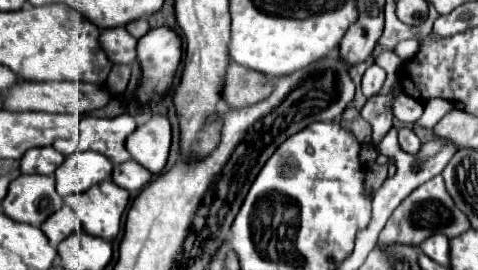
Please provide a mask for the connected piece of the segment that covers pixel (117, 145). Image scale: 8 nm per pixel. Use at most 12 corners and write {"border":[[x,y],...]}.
{"border":[[129,114],[83,116],[77,152],[93,150],[113,164],[131,154]]}

